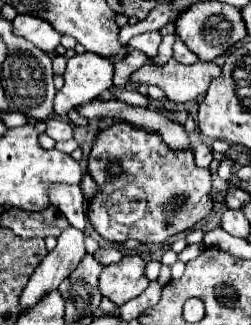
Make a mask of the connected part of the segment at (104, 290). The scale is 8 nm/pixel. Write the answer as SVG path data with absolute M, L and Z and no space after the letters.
M137 254L123 256L119 264L105 266L99 276L101 294L117 306L143 294L147 286L149 278L145 276L145 262Z

